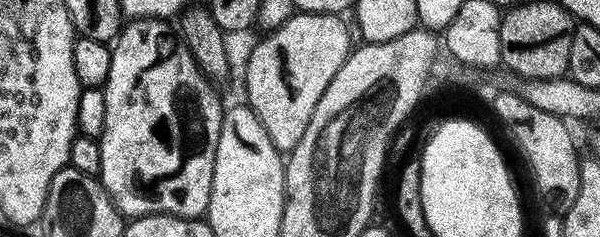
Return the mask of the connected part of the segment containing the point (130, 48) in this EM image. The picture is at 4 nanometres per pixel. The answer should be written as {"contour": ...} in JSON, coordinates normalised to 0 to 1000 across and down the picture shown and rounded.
{"contour":[[[227,76],[212,89],[188,181],[183,232],[187,270],[180,287],[180,338],[173,367],[173,557],[167,586],[167,692],[170,730],[167,764],[177,797],[192,878],[205,924],[232,920],[248,903],[285,903],[295,920],[335,924],[350,882],[350,814],[353,751],[360,692],[360,624],[367,608],[367,540],[373,443],[357,384],[358,350],[343,325],[343,308],[327,270],[320,219],[310,198],[308,173],[295,139],[283,131],[285,97],[268,76]]]}

